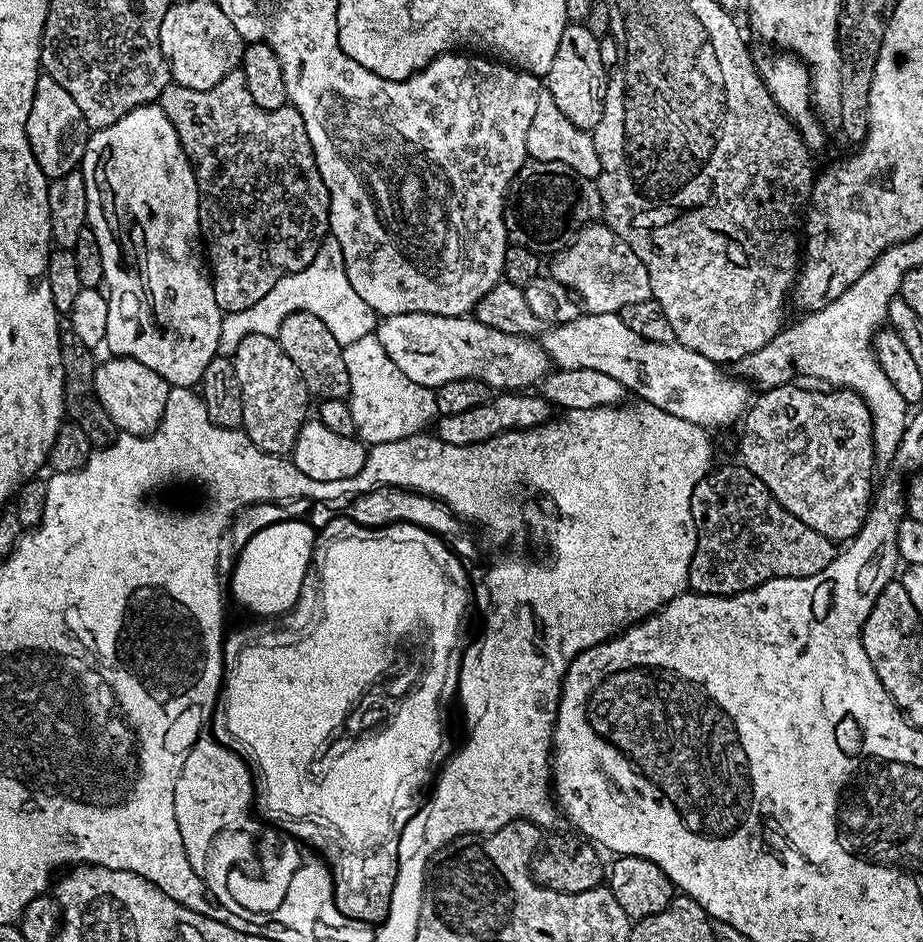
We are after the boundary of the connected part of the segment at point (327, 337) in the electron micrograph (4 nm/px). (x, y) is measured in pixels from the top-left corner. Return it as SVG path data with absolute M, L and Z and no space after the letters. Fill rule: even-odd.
M295 312L283 319L278 326L276 340L286 350L290 362L298 366L298 374L302 374L302 382L306 382L309 393L320 400L343 400L351 390L350 378L347 376L346 365L343 362L343 347L326 330L326 322L309 312Z

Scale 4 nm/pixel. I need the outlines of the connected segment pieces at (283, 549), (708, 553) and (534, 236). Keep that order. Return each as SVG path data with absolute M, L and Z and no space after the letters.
M281 524L268 532L261 532L244 551L244 560L240 561L240 572L236 574L236 595L244 600L246 606L256 606L257 611L280 613L280 606L294 608L308 580L304 575L304 564L308 563L311 543L312 533L303 524Z
M735 463L713 467L692 491L696 545L690 562L688 588L698 596L737 596L739 592L748 592L767 580L806 578L826 570L826 566L834 562L837 545L830 538L818 534L818 530L810 530L806 522L794 518L794 514L782 507L743 463Z
M529 158L516 172L515 181L510 189L510 203L507 205L504 221L511 243L526 246L540 254L543 253L543 248L552 248L551 250L567 248L583 228L599 221L601 216L600 190L596 180L585 180L577 172L570 170L570 166L562 166L562 162L546 162Z

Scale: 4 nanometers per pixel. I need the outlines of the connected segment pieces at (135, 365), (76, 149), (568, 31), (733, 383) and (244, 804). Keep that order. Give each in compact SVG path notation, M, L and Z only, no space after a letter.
M112 356L101 359L94 374L96 401L110 414L117 429L130 436L146 436L160 425L166 410L169 383L163 380L150 366L131 360L128 356Z
M41 74L34 86L34 98L26 118L26 138L45 178L53 180L77 171L84 159L89 135L88 123L82 118L82 110L78 110L74 98L70 98L70 94L66 94L65 88L58 86L54 78Z
M569 23L562 30L562 38L558 38L558 54L554 54L554 63L548 71L546 90L554 98L558 110L562 110L562 114L566 114L574 126L591 130L602 122L609 75L609 69L602 62L600 37L590 34L587 23Z
M614 312L581 314L572 322L549 327L538 341L557 369L585 368L598 370L598 374L610 374L610 378L618 378L629 393L637 392L643 403L658 406L658 410L666 414L686 418L709 430L724 428L736 419L737 423L750 404L747 386L727 376L724 373L727 371L713 360L702 358L702 354L678 343L663 344L638 338Z
M202 734L194 742L194 746L186 754L184 759L184 769L178 774L178 782L174 786L174 814L176 815L176 825L184 839L184 849L186 858L195 872L203 873L204 867L210 864L210 857L207 847L210 840L219 832L228 830L231 824L236 824L244 815L248 808L254 804L254 785L252 782L252 769L246 763L239 751L227 748L224 744L219 744L214 737L209 734Z

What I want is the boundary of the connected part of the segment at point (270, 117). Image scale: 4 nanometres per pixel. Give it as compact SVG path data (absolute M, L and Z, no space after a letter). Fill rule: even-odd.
M240 70L226 74L210 90L190 90L175 82L168 84L158 103L166 118L170 118L170 126L174 126L196 179L200 234L210 265L214 302L218 302L224 314L246 310L258 298L266 298L283 276L310 266L330 232L330 198L306 134L306 122L291 106L262 110L250 95Z

